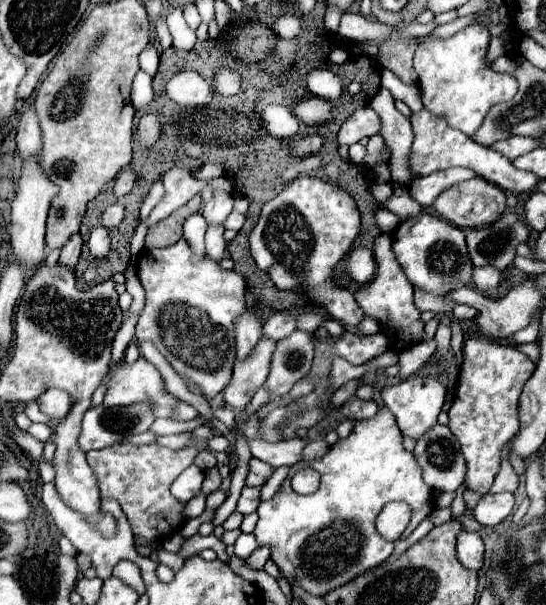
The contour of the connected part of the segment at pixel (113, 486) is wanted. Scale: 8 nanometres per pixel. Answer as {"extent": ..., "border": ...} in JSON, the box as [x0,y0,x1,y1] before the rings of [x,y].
{"extent":[87,443,197,553],"border":[[[117,443],[107,449],[93,449],[87,453],[87,463],[93,469],[99,485],[99,495],[103,499],[115,499],[127,521],[131,523],[133,537],[137,545],[151,547],[155,553],[161,547],[163,539],[173,535],[185,521],[183,509],[185,503],[177,501],[169,493],[171,481],[177,479],[181,471],[185,471],[197,457],[197,447],[185,447],[181,451],[171,451],[157,443],[153,445],[133,445],[133,443]]]}

